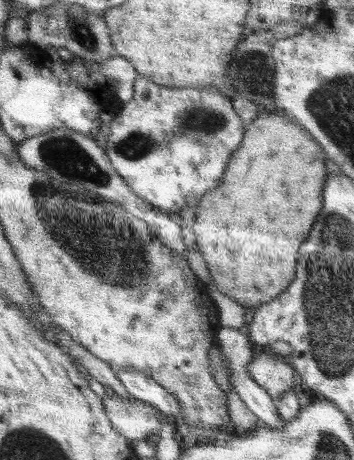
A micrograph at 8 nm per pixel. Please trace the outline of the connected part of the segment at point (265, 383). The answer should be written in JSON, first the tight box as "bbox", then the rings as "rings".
{"bbox":[246,354,294,400],"rings":[[[258,354],[246,365],[250,378],[260,384],[277,400],[290,389],[294,390],[294,369],[289,360],[274,354]]]}

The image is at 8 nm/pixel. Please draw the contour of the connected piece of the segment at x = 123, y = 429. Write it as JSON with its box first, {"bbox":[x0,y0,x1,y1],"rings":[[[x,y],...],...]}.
{"bbox":[101,394,162,441],"rings":[[[116,394],[101,397],[102,406],[112,426],[129,441],[147,438],[162,428],[160,410],[141,399],[126,400]]]}

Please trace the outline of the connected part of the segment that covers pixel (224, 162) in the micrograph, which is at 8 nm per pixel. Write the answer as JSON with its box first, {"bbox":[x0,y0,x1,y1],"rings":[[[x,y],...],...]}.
{"bbox":[100,76,244,214],"rings":[[[139,76],[134,83],[132,100],[129,100],[122,106],[120,113],[114,115],[114,118],[110,123],[110,134],[101,139],[100,144],[102,145],[105,154],[108,155],[110,163],[114,165],[117,174],[123,178],[133,192],[156,209],[170,214],[179,212],[180,209],[187,206],[195,208],[198,205],[198,202],[200,202],[209,191],[214,191],[219,188],[219,185],[223,180],[224,172],[226,171],[226,166],[228,166],[228,162],[230,162],[234,150],[242,144],[242,138],[244,138],[244,122],[242,122],[240,116],[232,108],[230,98],[226,98],[226,96],[220,94],[216,88],[212,88],[212,86],[202,88],[202,90],[184,87],[166,88],[166,86],[156,84],[146,77]]]}

